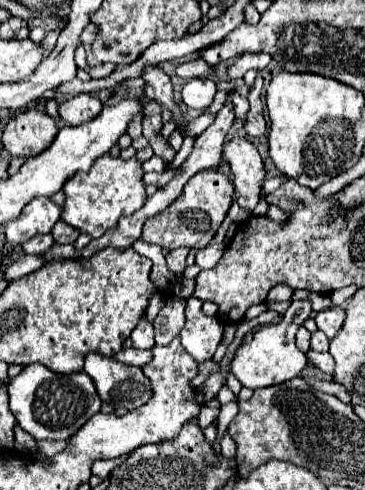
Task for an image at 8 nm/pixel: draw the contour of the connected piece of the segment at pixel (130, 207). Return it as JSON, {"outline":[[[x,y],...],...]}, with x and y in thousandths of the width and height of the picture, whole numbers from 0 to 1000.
{"outline":[[[285,314],[258,331],[241,351],[214,351],[175,376],[181,412],[170,449],[203,461],[219,473],[247,478],[252,486],[274,486],[290,469],[312,465],[329,441],[356,441],[400,416],[400,388],[395,388],[395,347],[373,322],[334,327]]]}

